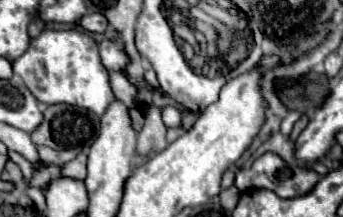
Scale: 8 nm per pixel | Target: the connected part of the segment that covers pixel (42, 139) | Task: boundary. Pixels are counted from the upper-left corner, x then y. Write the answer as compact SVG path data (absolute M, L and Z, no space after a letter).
M50 105L44 109L42 125L34 133L30 133L30 137L34 145L46 145L50 149L70 149L70 147L92 145L98 133L100 133L100 119L94 113L72 105Z

